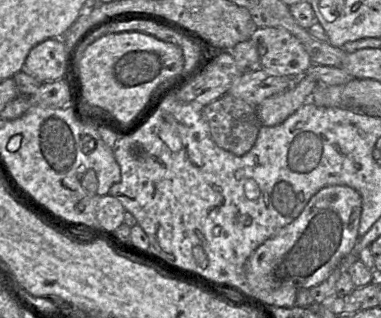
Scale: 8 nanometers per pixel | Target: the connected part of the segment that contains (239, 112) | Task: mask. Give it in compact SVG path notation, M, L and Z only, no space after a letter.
M229 93L206 105L201 115L214 142L237 156L253 147L261 127L257 106Z

